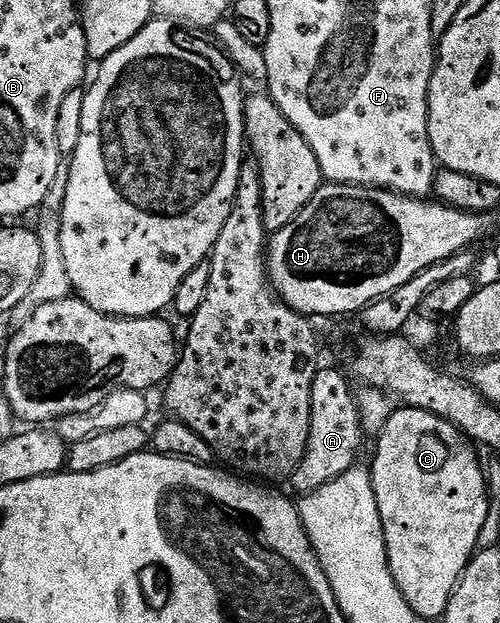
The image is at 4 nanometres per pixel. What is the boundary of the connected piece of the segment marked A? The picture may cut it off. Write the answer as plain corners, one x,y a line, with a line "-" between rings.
320,367
313,378
311,387
311,425
309,426
309,442
303,455
303,460
297,466
297,470
292,474
289,484
299,491
299,494
306,494
333,482
333,478
341,478
351,468
356,467
359,451
363,448
363,439
365,433
363,430
363,421
357,407
357,396
353,391
352,381
338,367
332,368

